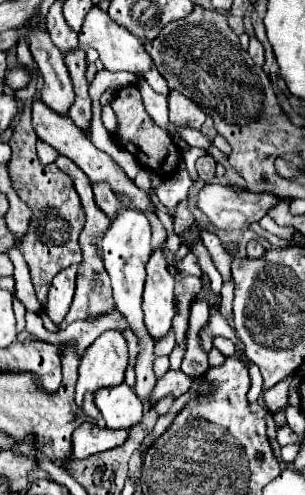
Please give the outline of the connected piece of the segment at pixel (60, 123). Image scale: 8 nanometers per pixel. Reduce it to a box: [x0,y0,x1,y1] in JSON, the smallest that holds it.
[33,102,155,212]

